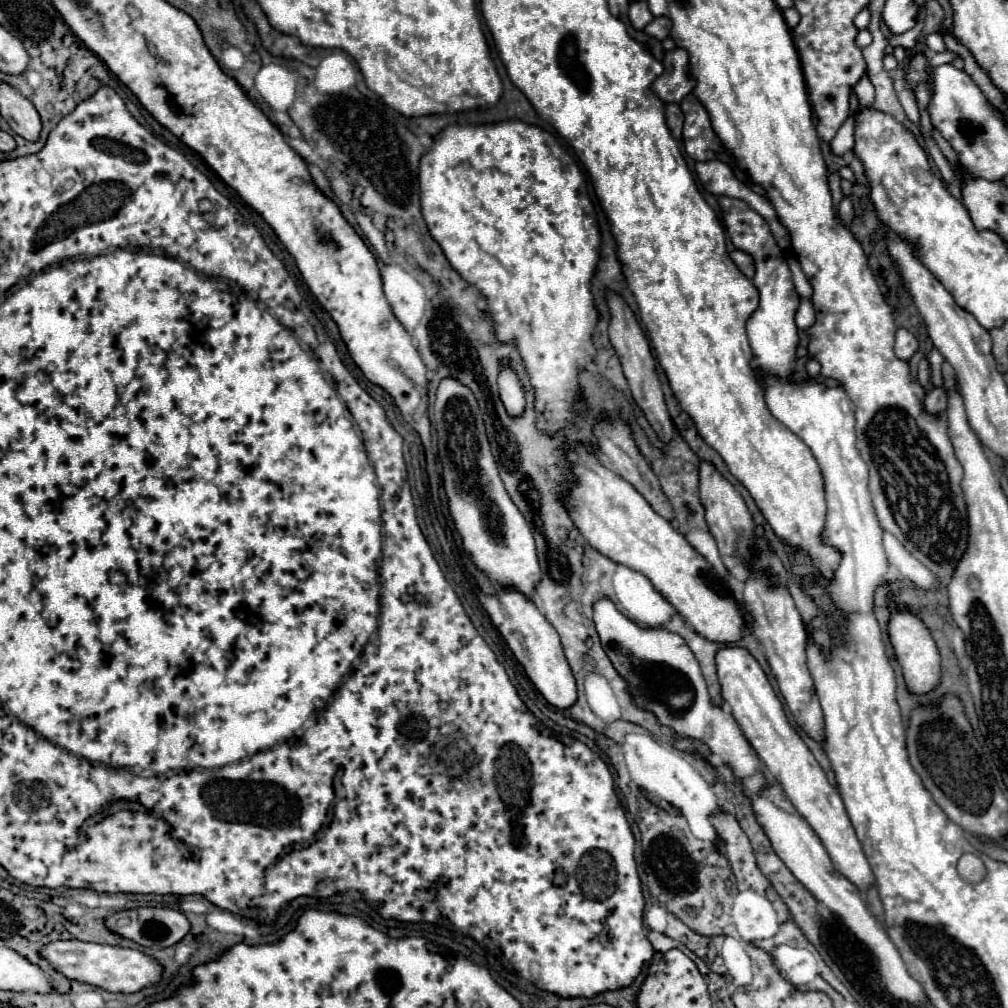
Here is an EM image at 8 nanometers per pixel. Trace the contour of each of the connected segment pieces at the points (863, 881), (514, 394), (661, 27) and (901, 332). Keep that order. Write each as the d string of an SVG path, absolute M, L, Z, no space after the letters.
M723 648L717 652L717 674L721 682L723 700L731 708L731 714L741 726L749 744L765 762L773 778L783 786L787 798L797 808L797 812L815 830L825 850L829 852L835 870L849 878L861 892L865 892L869 886L873 886L873 872L843 808L841 796L829 784L825 772L821 770L801 736L789 724L785 710L757 660L743 648Z
M505 368L499 374L499 390L501 390L501 400L511 416L519 416L525 406L525 394L519 378L515 376L513 370Z
M659 16L659 18L653 18L653 20L651 20L643 30L645 30L649 36L653 36L653 38L663 40L663 38L667 38L667 36L669 36L671 22L669 22L669 18Z
M899 328L897 330L897 336L895 336L895 354L901 358L901 360L909 360L915 352L917 352L919 344L917 344L917 338L905 330L905 328Z

